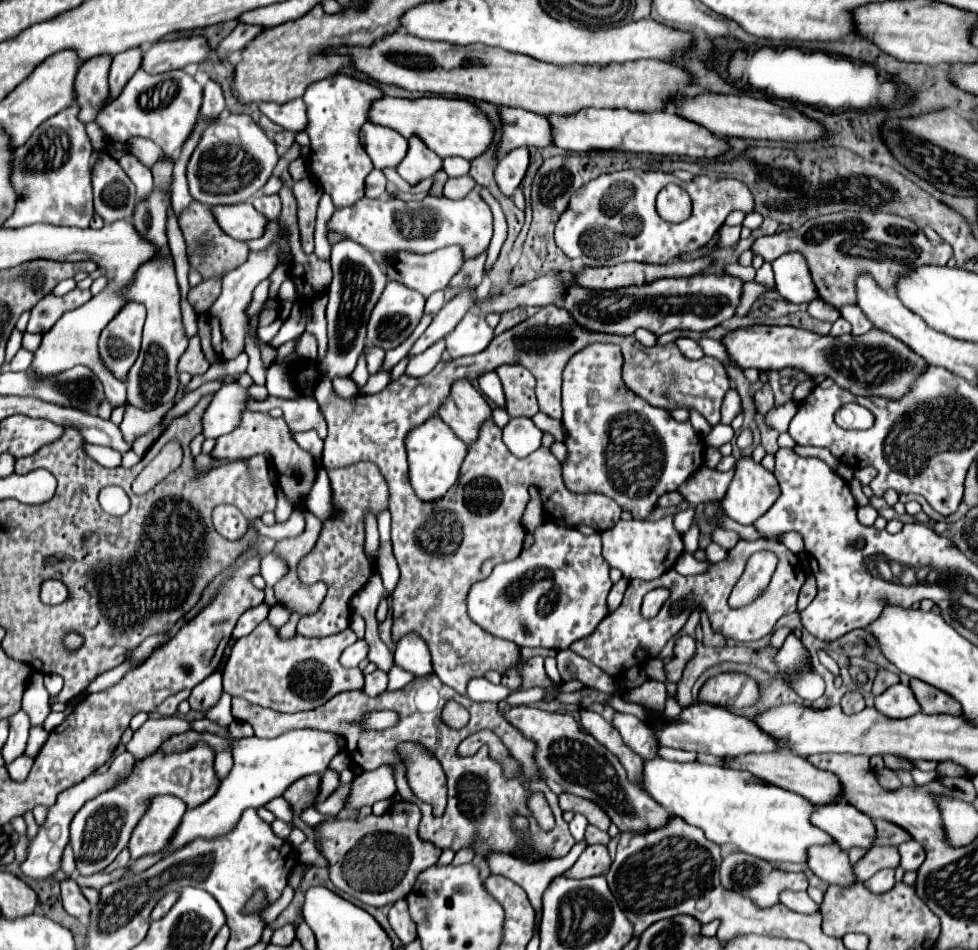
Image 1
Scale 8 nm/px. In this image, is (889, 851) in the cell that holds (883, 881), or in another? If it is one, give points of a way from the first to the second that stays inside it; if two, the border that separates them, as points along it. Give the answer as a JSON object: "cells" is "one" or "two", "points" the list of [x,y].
{"cells":"two","points":[[864,883],[866,882],[866,880],[869,880],[870,878],[872,878],[872,876],[875,876],[878,872],[884,871],[885,869],[894,871]]}

